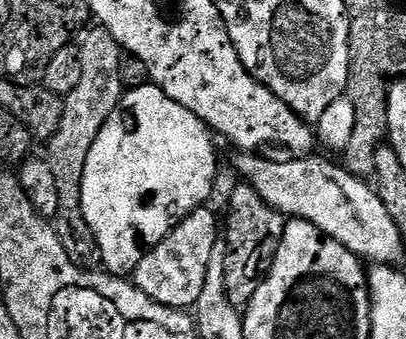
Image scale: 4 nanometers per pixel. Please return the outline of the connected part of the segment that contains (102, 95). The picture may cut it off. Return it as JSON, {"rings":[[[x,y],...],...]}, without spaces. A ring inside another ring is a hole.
{"rings":[[[95,30],[85,37],[84,43],[79,44],[82,77],[78,77],[78,85],[74,85],[72,92],[63,96],[61,124],[46,143],[46,158],[58,189],[58,213],[54,220],[56,236],[58,241],[62,241],[62,249],[66,249],[66,257],[78,266],[89,269],[101,266],[102,253],[82,213],[82,177],[86,173],[86,157],[90,157],[90,149],[98,133],[102,133],[102,125],[106,125],[110,113],[114,113],[120,96],[126,90],[126,84],[120,80],[120,44],[109,31]]]}

